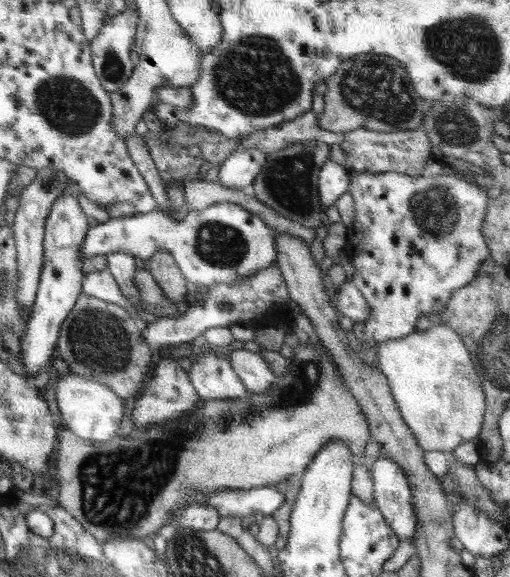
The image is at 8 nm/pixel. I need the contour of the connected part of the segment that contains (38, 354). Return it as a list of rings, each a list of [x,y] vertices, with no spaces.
[[[64,194],[53,203],[45,223],[43,266],[36,298],[31,308],[32,316],[29,318],[28,330],[20,337],[20,364],[24,365],[26,377],[28,374],[36,374],[38,370],[43,370],[50,362],[60,338],[62,321],[69,316],[73,306],[80,300],[78,296],[82,292],[85,274],[81,251],[84,249],[91,225],[88,216],[80,210],[76,197]]]

